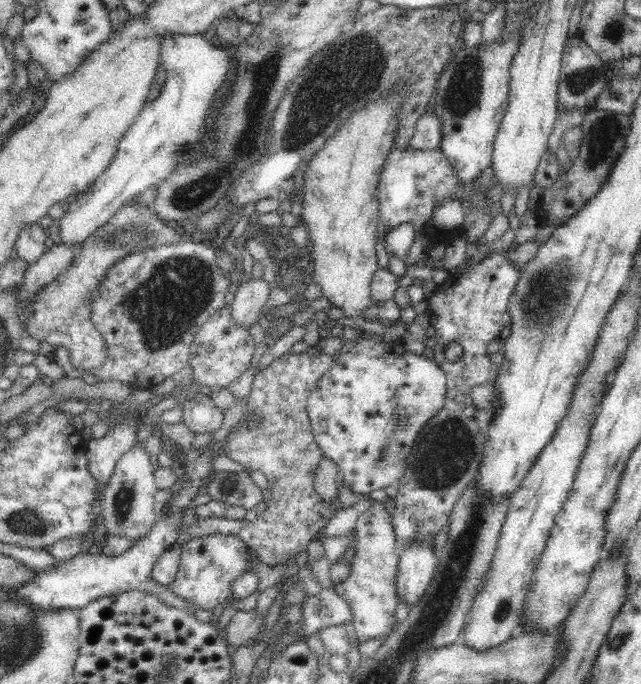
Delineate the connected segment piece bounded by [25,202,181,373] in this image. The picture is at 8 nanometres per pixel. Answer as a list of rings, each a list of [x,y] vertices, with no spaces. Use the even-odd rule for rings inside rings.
[[[128,203],[122,205],[106,224],[95,230],[95,234],[86,240],[74,260],[70,262],[70,266],[52,282],[45,284],[29,304],[29,310],[33,313],[25,326],[25,335],[39,340],[40,343],[48,342],[54,347],[64,346],[67,353],[70,352],[72,358],[76,358],[76,364],[72,364],[72,367],[84,373],[91,373],[93,369],[102,367],[109,356],[102,336],[90,320],[89,309],[91,294],[97,291],[97,286],[103,281],[108,267],[135,250],[169,245],[181,239],[179,229],[163,224],[152,210],[152,206],[144,207],[136,204],[128,205]],[[122,231],[140,231],[142,235],[146,235],[146,238],[132,246],[127,244],[115,246],[117,236]]]

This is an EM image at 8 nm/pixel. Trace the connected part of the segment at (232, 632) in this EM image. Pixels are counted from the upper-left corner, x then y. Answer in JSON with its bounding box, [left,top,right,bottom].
[223,609,264,648]

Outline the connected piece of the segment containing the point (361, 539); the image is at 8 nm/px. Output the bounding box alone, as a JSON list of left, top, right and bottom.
[332,500,400,643]

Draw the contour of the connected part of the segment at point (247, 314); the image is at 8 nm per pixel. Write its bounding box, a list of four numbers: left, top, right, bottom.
[229,279,270,326]

